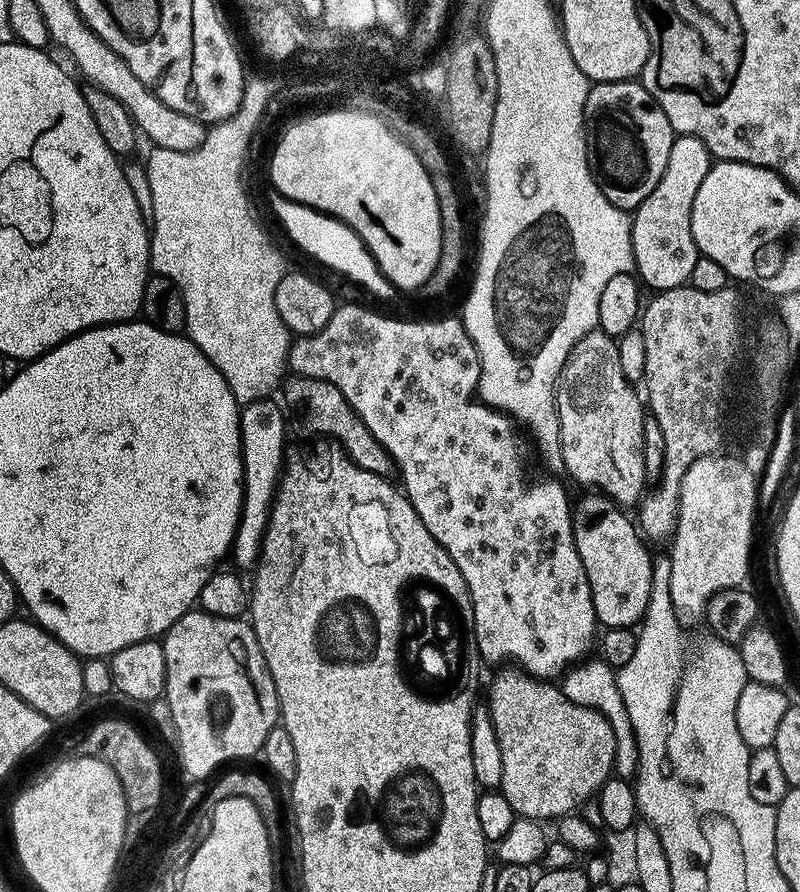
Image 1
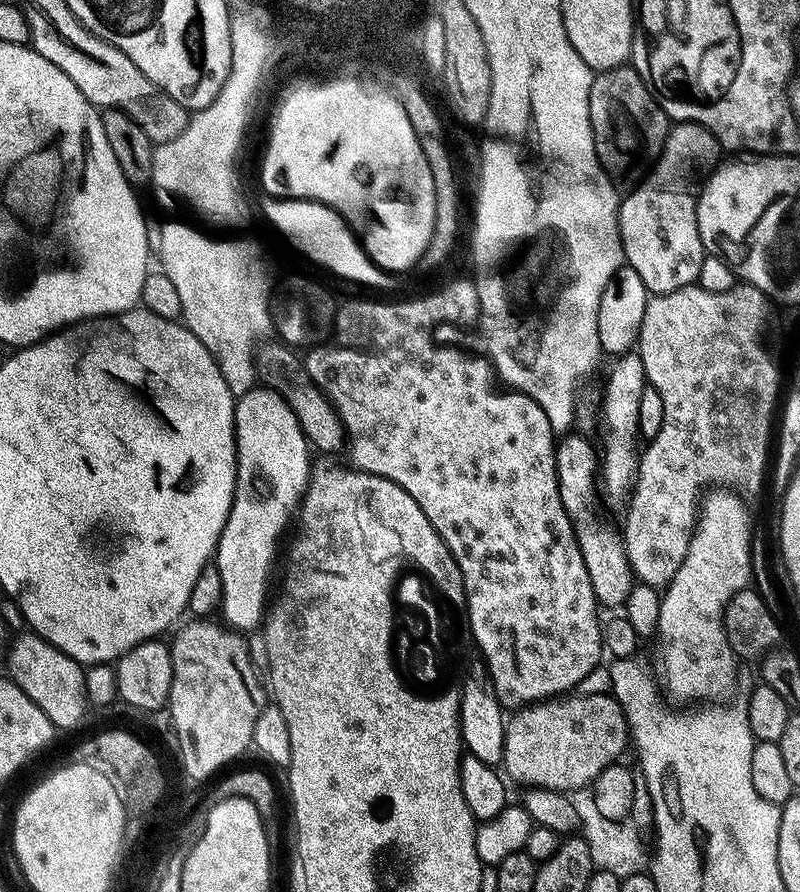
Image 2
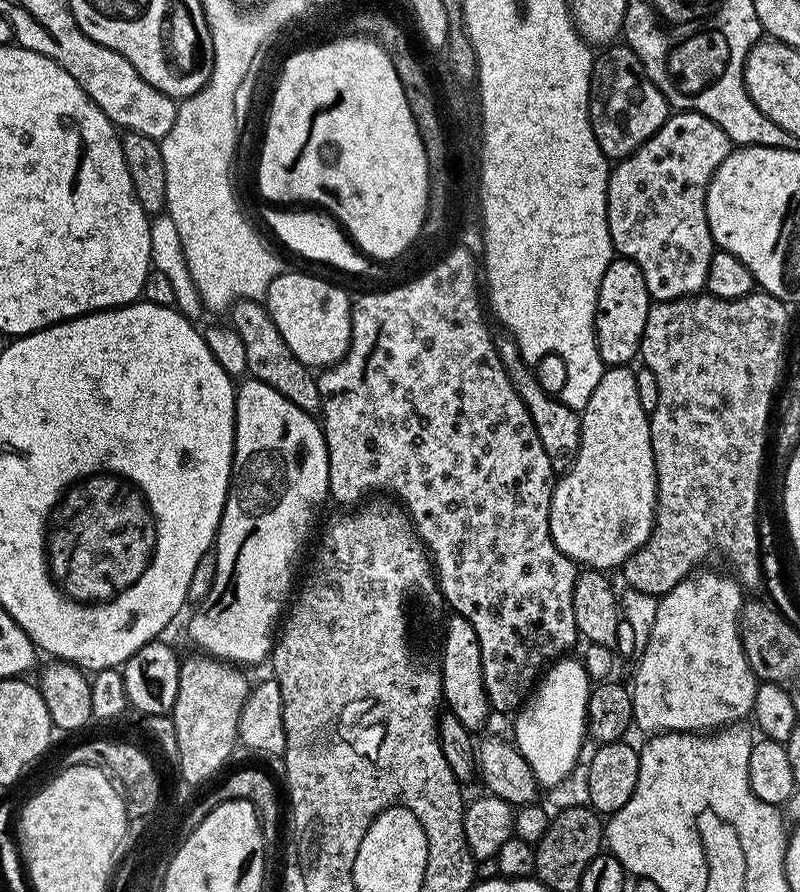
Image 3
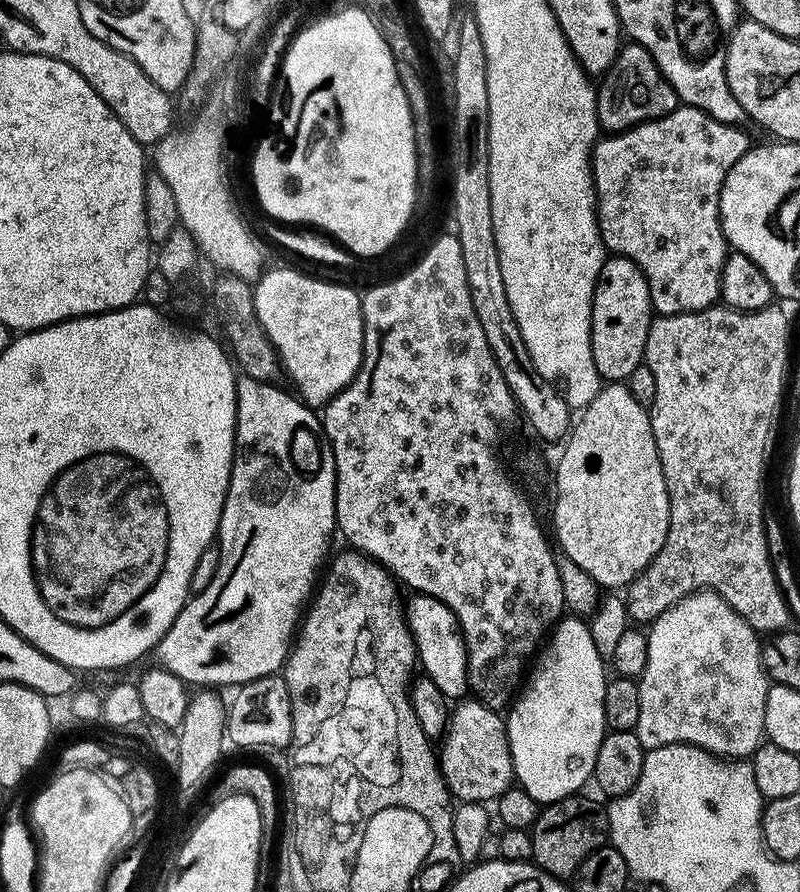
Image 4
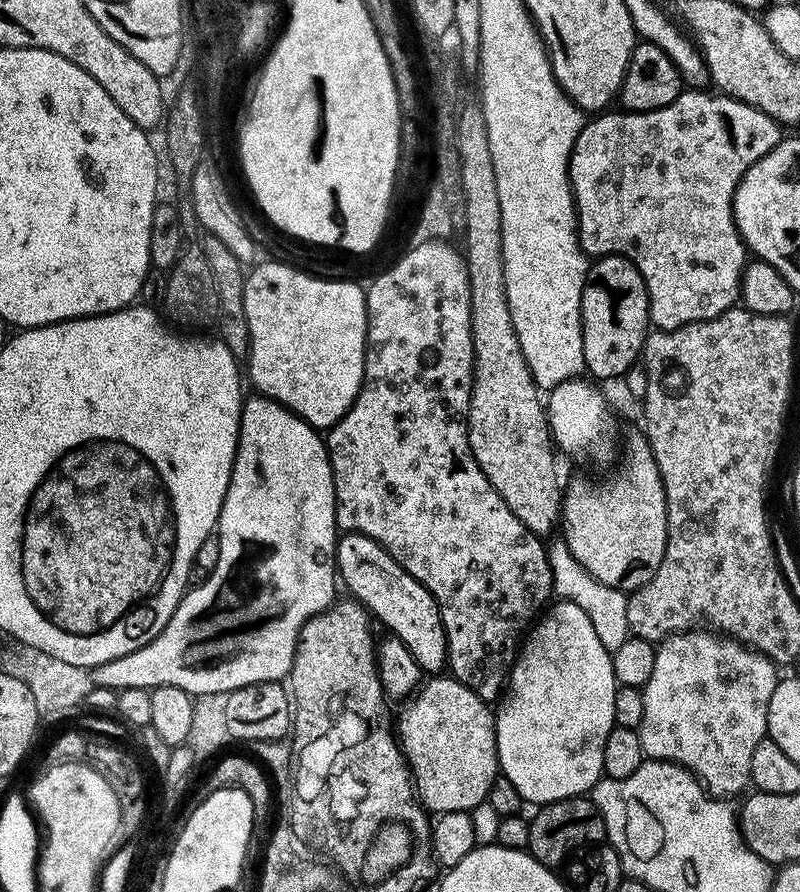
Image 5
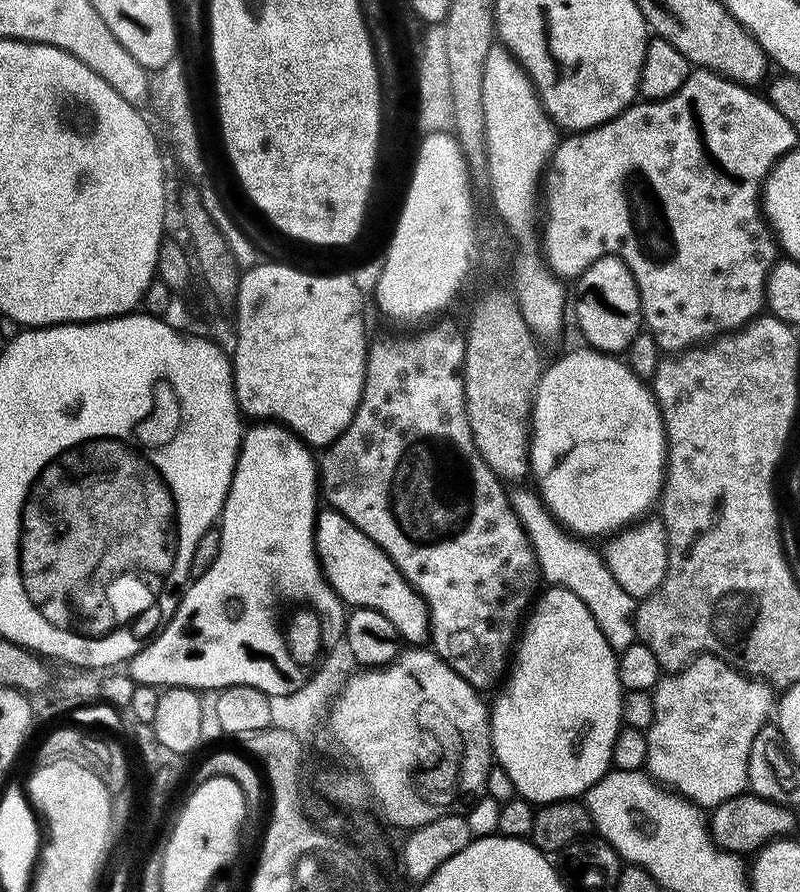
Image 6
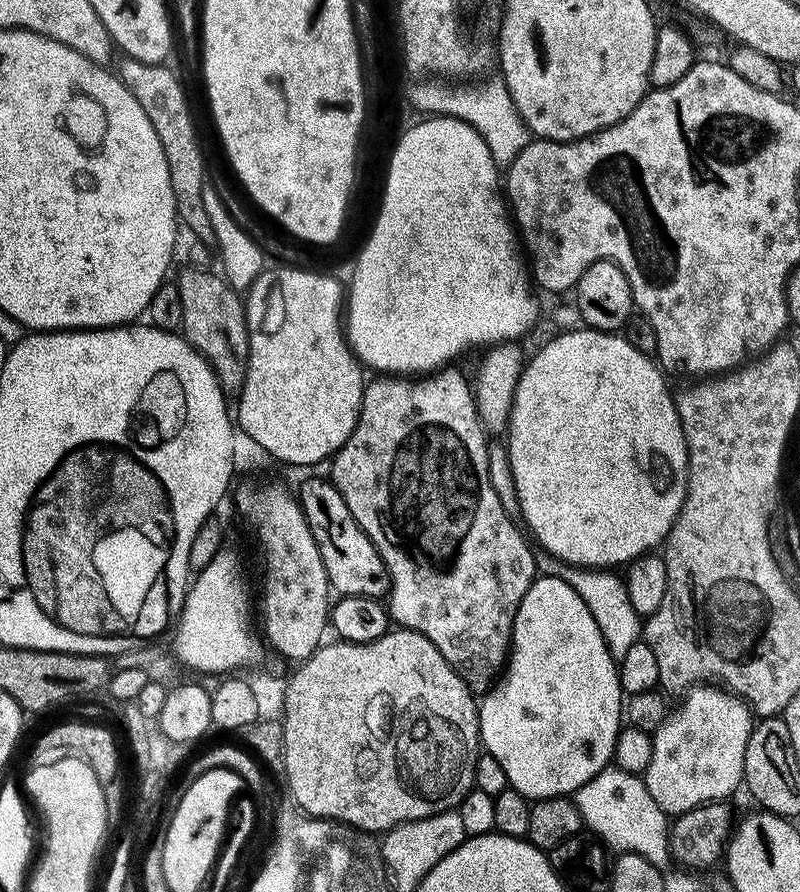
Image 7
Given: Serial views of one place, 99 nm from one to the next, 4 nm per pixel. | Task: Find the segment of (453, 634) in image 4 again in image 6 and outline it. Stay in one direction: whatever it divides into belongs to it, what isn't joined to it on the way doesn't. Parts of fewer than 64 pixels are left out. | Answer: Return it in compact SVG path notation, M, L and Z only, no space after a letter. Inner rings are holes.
M328 506L316 518L316 550L328 584L345 605L376 610L390 620L401 641L420 646L429 639L428 604L398 570L392 559L358 526Z

